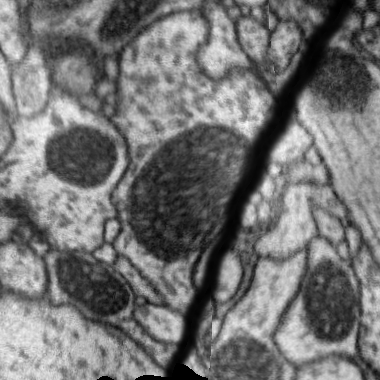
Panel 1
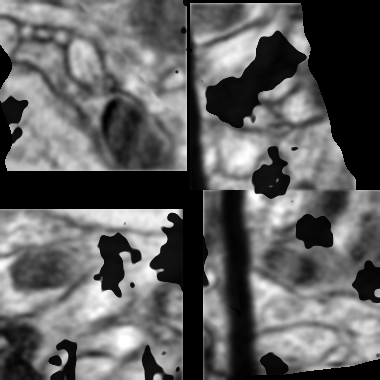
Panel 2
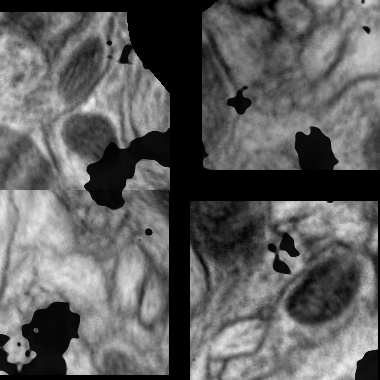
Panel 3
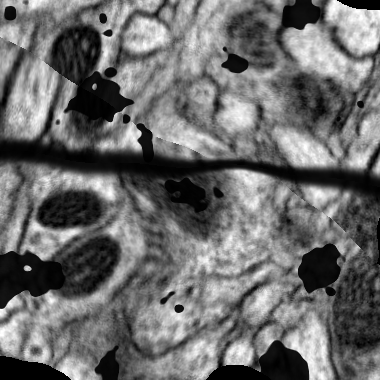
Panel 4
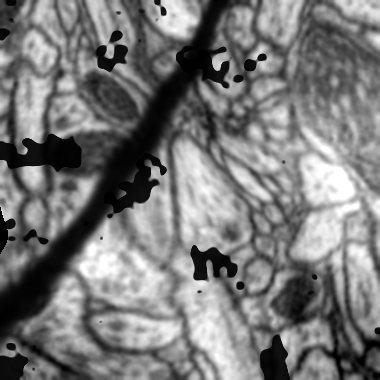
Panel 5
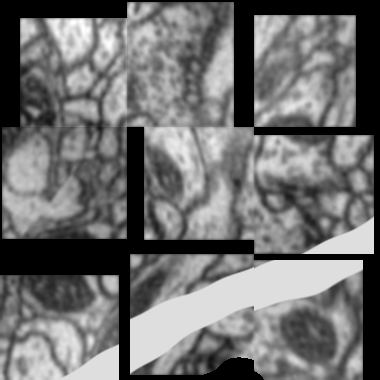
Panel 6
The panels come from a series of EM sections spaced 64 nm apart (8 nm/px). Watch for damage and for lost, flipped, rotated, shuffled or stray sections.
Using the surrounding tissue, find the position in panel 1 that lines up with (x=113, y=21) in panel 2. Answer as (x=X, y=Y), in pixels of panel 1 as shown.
(x=171, y=275)

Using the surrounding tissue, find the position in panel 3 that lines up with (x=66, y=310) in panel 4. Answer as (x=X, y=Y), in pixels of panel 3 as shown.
(x=87, y=26)

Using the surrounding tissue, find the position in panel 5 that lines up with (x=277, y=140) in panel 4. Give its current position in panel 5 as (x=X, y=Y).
(x=286, y=251)

